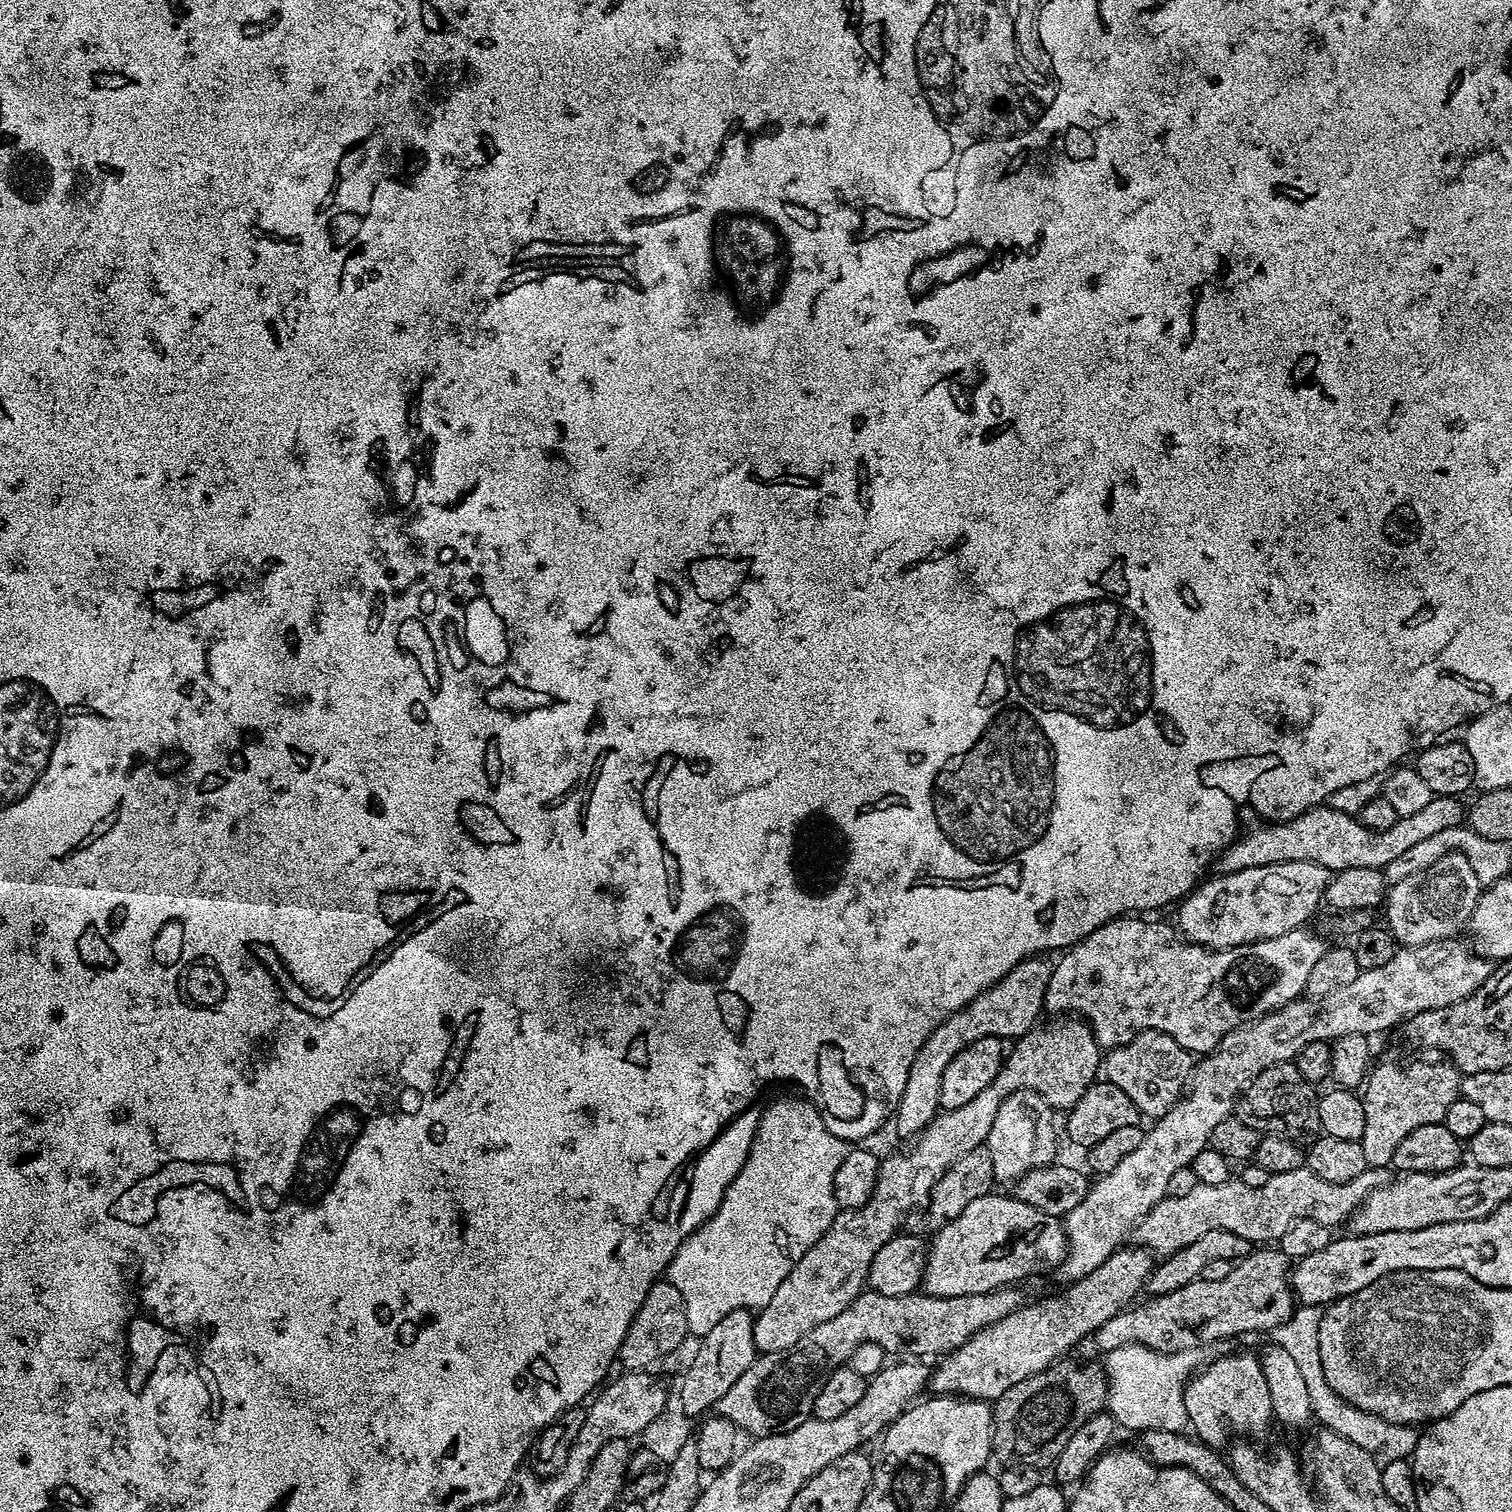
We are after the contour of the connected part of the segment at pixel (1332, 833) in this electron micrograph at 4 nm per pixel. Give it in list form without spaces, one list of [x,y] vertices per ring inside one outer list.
[[[1433,796],[1426,810],[1418,810],[1418,814],[1399,817],[1381,832],[1367,828],[1351,812],[1317,806],[1308,808],[1289,820],[1268,822],[1263,825],[1265,828],[1256,828],[1245,836],[1243,833],[1215,857],[1214,868],[1216,864],[1215,871],[1223,874],[1248,870],[1254,866],[1289,864],[1292,860],[1297,860],[1314,862],[1333,873],[1341,872],[1343,868],[1384,870],[1388,863],[1393,862],[1394,858],[1398,857],[1398,854],[1403,854],[1407,848],[1415,846],[1425,838],[1434,838],[1434,834],[1442,834],[1442,830],[1461,827],[1465,820],[1465,801],[1454,796]]]

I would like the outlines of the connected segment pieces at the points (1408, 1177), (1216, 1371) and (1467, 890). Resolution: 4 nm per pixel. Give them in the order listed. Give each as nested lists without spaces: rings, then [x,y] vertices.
[[[1464,1162],[1449,1172],[1405,1172],[1397,1175],[1397,1180],[1389,1179],[1361,1202],[1350,1217],[1351,1231],[1356,1234],[1416,1231],[1438,1223],[1481,1220],[1491,1214],[1490,1206],[1496,1204],[1494,1200],[1490,1202],[1484,1198],[1488,1190],[1488,1186],[1484,1186],[1486,1174],[1486,1166]]]
[[[1236,1352],[1233,1356],[1220,1356],[1199,1372],[1200,1369],[1189,1379],[1184,1390],[1186,1414],[1196,1440],[1211,1446],[1227,1445],[1231,1432],[1260,1432],[1264,1425],[1273,1423],[1270,1389],[1255,1355]]]
[[[1447,852],[1432,866],[1426,866],[1424,870],[1418,870],[1416,874],[1402,878],[1402,882],[1393,884],[1387,889],[1388,921],[1386,921],[1386,927],[1392,933],[1397,945],[1406,948],[1451,941],[1452,934],[1458,931],[1463,924],[1465,927],[1469,923],[1481,891],[1482,886],[1478,882],[1478,874],[1474,874],[1474,866],[1470,866],[1470,858],[1466,858],[1464,852]]]

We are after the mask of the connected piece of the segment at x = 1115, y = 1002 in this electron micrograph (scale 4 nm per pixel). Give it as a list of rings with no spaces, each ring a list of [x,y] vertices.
[[[1117,918],[1094,929],[1089,936],[1085,936],[1077,944],[1072,945],[1061,955],[1064,957],[1060,961],[1055,961],[1052,977],[1044,995],[1044,1007],[1048,1012],[1075,1014],[1077,1017],[1083,1018],[1096,1036],[1097,1044],[1104,1050],[1118,1048],[1121,1044],[1128,1043],[1129,1040],[1136,1037],[1137,1032],[1165,1032],[1170,1038],[1174,1038],[1174,1042],[1178,1042],[1178,1046],[1182,1046],[1190,1054],[1196,1054],[1196,1052],[1198,1052],[1197,1054],[1212,1053],[1218,1048],[1223,1036],[1230,1034],[1235,1028],[1250,1025],[1251,1022],[1259,1020],[1260,1017],[1277,1011],[1289,1004],[1291,1000],[1297,999],[1301,995],[1300,991],[1303,993],[1307,989],[1310,970],[1314,970],[1314,965],[1317,964],[1318,958],[1322,958],[1326,947],[1325,941],[1320,941],[1314,933],[1308,932],[1309,930],[1297,930],[1275,936],[1269,940],[1256,940],[1253,944],[1239,944],[1236,948],[1213,950],[1203,948],[1201,944],[1190,944],[1187,940],[1178,938],[1177,929],[1173,925],[1172,929],[1168,924],[1159,924],[1156,920],[1144,919],[1148,918]]]

